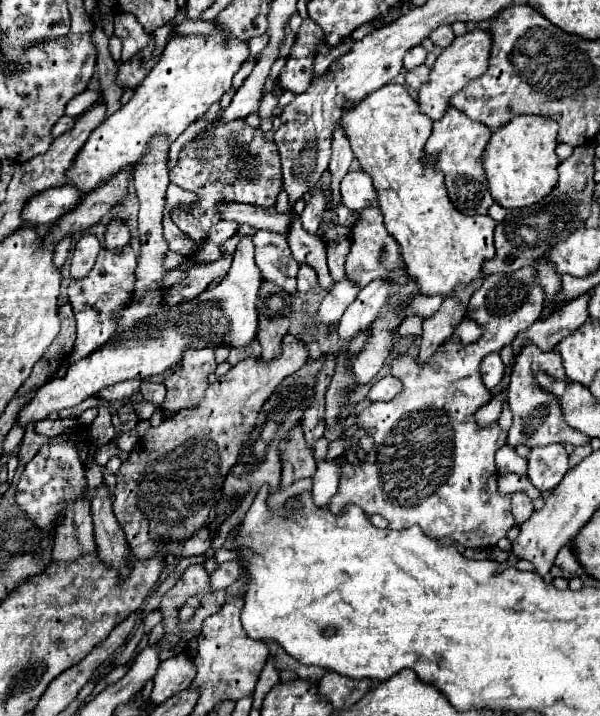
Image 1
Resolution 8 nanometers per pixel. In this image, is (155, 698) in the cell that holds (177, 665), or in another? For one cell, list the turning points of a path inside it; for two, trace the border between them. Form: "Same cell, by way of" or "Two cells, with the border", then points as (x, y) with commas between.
Same cell, by way of (162, 681)

